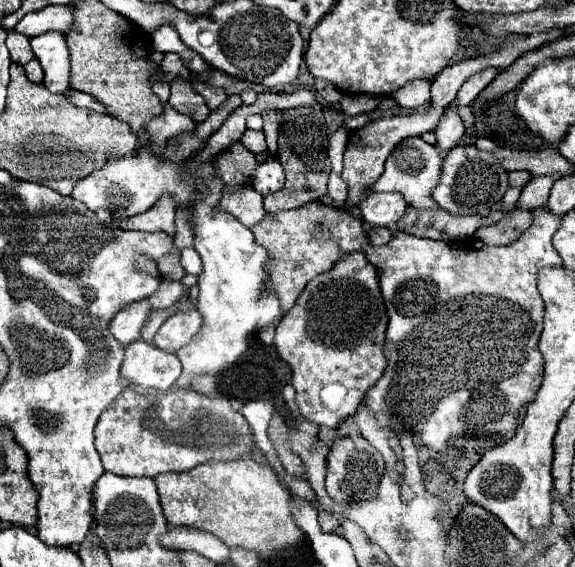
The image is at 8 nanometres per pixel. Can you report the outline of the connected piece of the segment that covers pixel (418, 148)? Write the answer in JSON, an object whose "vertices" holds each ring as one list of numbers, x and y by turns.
{"vertices":[[407,137,393,149,389,159,385,161,385,173,375,181,371,191,397,191,405,197,407,205,413,205,419,209,433,209,437,205,431,199,431,191,439,183,441,161,443,159,437,147,425,143,421,137]]}

